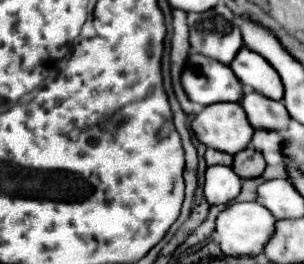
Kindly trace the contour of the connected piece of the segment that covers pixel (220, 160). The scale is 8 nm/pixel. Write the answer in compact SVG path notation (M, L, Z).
M208 148L206 150L206 164L210 166L210 164L224 164L224 166L232 166L232 156L230 154L226 154L226 152L218 152L218 150L212 150L212 148Z

